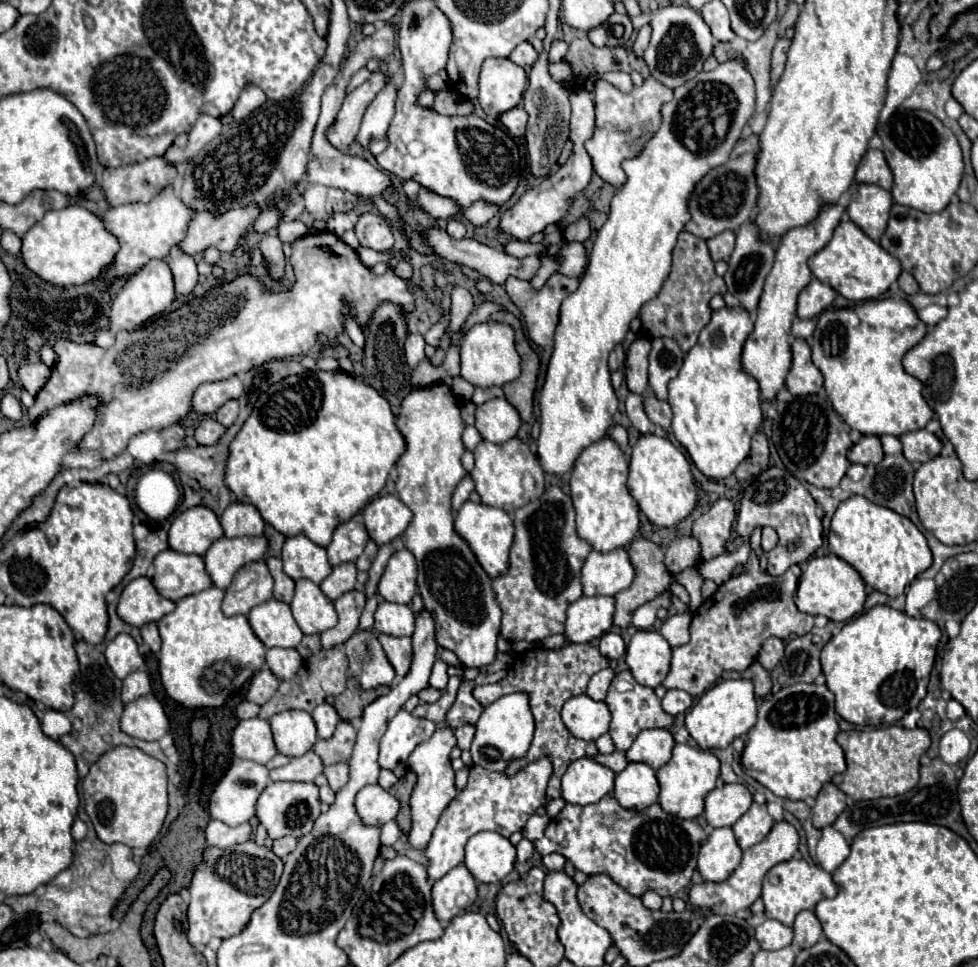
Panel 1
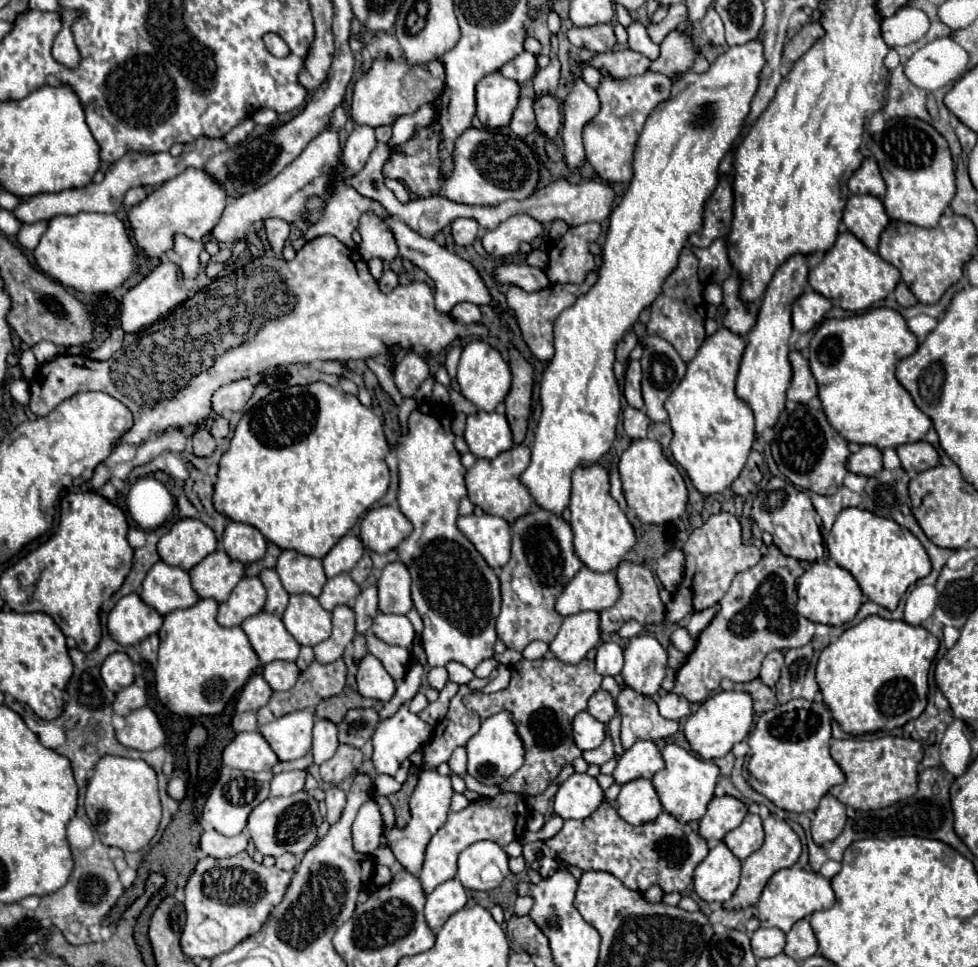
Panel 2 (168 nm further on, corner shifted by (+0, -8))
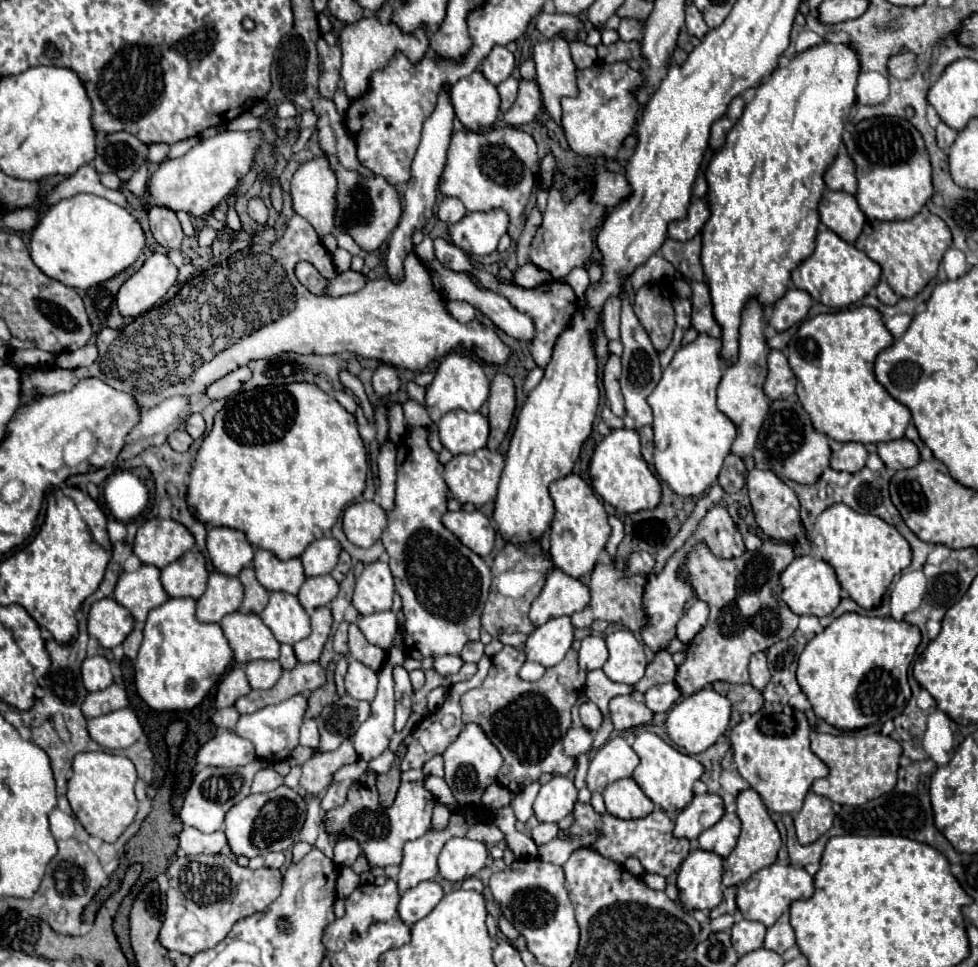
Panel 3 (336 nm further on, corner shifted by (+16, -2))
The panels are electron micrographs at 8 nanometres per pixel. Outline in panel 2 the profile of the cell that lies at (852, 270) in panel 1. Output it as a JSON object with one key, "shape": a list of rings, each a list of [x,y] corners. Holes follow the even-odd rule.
{"shape":[[[840,233],[832,249],[828,249],[822,261],[810,271],[808,283],[814,291],[828,297],[834,305],[840,305],[846,311],[862,311],[878,301],[882,301],[900,281],[900,271],[886,263],[878,253],[870,251],[860,239],[852,233]]]}

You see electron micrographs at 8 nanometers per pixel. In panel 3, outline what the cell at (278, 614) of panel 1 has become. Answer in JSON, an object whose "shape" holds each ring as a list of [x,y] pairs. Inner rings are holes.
{"shape":[[[236,611],[226,615],[220,621],[220,627],[234,651],[236,663],[246,665],[256,659],[278,659],[280,643],[276,643],[272,631],[264,627],[258,615],[244,615]]]}

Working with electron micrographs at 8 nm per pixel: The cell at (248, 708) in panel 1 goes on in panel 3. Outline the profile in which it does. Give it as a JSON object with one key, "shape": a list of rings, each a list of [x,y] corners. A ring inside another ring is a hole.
{"shape":[[[226,707],[226,709],[216,711],[214,717],[212,717],[212,721],[220,729],[234,729],[236,723],[238,723],[238,717],[240,717],[240,713],[234,707]]]}

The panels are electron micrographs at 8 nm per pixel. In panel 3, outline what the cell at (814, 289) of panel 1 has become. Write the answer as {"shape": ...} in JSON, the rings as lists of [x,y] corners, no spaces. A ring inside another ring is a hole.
{"shape":[[[790,287],[786,295],[772,307],[770,325],[776,331],[786,331],[808,315],[810,305],[812,305],[812,297],[806,291]]]}

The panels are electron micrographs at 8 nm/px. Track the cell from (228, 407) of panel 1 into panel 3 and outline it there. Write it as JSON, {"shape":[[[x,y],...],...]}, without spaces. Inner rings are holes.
{"shape":[[[200,413],[190,415],[188,421],[186,421],[186,431],[190,433],[192,439],[200,439],[200,437],[204,435],[204,427],[206,427],[206,425],[204,425],[204,419],[202,419]]]}

